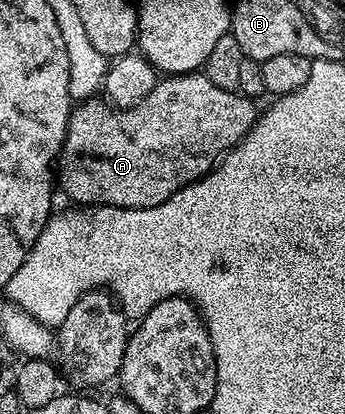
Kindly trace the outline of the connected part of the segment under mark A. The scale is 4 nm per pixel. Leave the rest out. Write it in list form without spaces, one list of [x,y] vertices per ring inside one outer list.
[[[205,73],[169,75],[160,78],[155,88],[140,103],[132,107],[116,109],[110,102],[99,97],[80,102],[72,110],[71,118],[67,122],[63,149],[57,160],[58,190],[60,187],[75,205],[83,205],[79,203],[108,207],[161,205],[185,185],[215,170],[219,160],[251,132],[257,118],[255,106],[256,100],[248,99],[239,91],[217,89],[217,85],[213,85],[213,81],[209,81]]]

